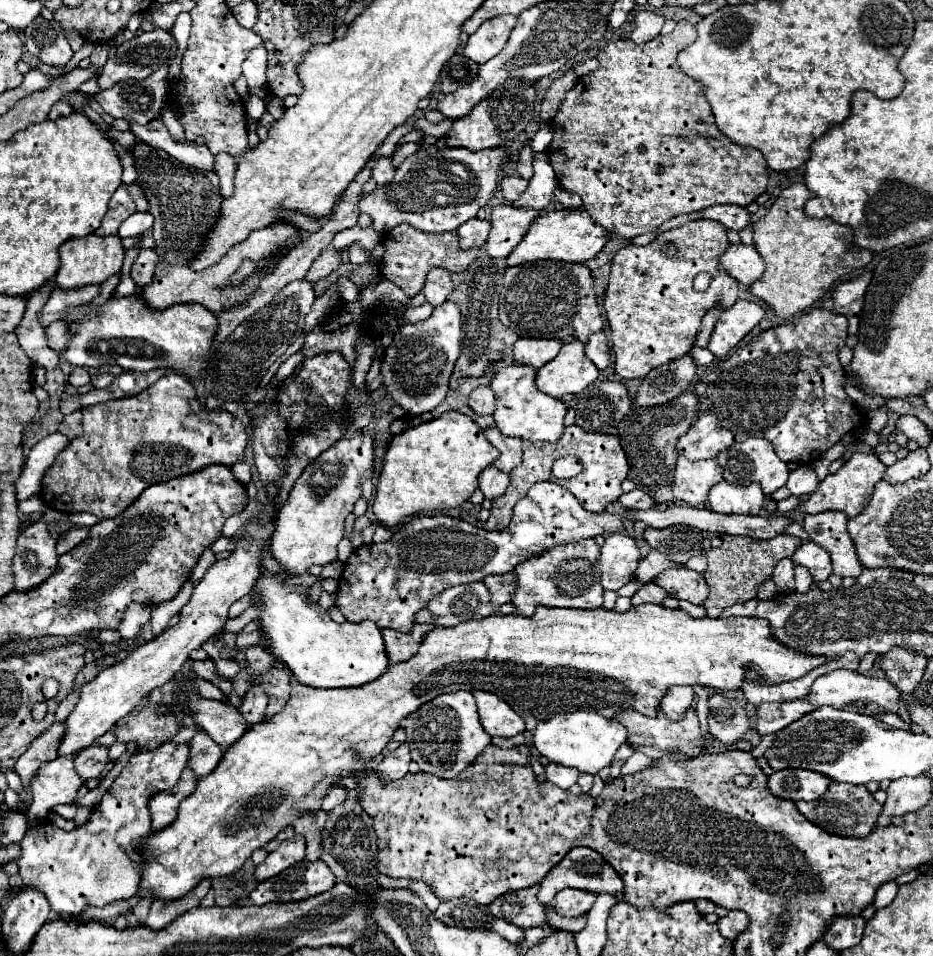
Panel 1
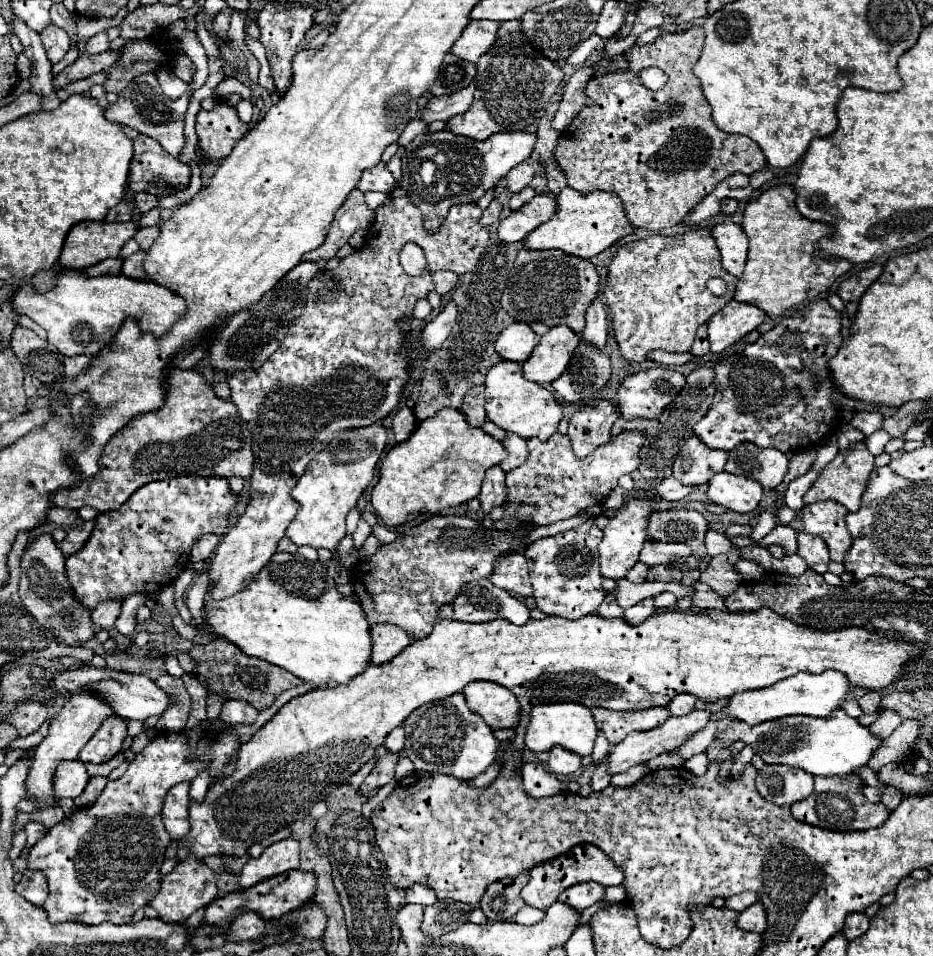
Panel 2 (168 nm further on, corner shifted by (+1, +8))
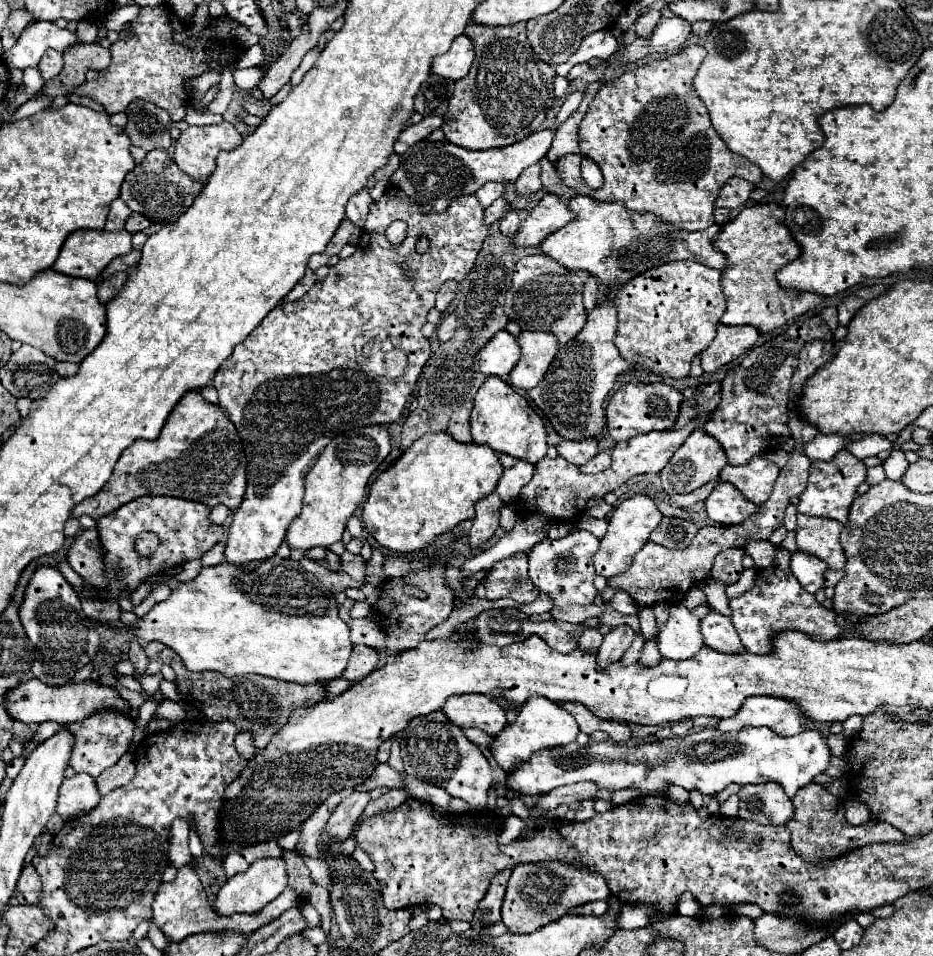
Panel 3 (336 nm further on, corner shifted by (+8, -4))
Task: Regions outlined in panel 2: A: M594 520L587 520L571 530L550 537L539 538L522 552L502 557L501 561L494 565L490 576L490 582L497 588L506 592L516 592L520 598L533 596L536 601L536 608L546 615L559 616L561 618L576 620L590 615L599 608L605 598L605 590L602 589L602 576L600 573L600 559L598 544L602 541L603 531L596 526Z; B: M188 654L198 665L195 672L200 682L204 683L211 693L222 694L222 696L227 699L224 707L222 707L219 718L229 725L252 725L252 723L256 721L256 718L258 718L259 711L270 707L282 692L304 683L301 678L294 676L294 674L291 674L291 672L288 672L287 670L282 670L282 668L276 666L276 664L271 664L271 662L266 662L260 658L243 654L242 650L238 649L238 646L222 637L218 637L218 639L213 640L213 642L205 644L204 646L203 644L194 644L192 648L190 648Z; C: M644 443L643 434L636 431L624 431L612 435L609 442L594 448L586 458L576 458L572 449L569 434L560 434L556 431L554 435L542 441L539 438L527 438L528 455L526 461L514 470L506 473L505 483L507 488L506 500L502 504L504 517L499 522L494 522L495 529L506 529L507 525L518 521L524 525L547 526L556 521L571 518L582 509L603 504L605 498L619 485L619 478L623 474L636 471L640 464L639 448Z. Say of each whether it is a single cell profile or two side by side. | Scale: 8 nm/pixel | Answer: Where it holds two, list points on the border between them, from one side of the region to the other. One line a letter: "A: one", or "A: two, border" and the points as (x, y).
A: two, border (522, 551), (526, 560), (533, 595)
B: two, border (227, 699), (244, 699), (258, 711)
C: one

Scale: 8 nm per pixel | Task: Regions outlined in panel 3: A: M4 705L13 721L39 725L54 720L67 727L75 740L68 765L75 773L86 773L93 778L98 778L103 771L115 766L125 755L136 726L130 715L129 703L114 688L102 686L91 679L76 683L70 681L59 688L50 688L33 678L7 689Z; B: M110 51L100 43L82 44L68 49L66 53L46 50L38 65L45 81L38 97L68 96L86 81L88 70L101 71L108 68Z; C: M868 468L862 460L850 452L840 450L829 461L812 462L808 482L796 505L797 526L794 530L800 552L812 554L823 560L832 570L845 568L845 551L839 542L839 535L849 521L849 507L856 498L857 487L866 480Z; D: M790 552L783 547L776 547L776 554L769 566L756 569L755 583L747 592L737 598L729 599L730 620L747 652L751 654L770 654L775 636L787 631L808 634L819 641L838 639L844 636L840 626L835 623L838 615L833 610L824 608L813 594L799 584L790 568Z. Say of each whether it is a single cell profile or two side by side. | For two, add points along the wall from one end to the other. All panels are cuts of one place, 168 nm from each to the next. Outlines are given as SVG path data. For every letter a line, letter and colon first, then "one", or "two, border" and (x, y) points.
A: two, border (129, 713), (112, 708), (99, 709), (79, 721), (67, 722), (64, 725)
B: two, border (63, 53), (61, 71), (55, 77), (45, 82)
C: two, border (798, 513), (835, 519), (843, 525)
D: one

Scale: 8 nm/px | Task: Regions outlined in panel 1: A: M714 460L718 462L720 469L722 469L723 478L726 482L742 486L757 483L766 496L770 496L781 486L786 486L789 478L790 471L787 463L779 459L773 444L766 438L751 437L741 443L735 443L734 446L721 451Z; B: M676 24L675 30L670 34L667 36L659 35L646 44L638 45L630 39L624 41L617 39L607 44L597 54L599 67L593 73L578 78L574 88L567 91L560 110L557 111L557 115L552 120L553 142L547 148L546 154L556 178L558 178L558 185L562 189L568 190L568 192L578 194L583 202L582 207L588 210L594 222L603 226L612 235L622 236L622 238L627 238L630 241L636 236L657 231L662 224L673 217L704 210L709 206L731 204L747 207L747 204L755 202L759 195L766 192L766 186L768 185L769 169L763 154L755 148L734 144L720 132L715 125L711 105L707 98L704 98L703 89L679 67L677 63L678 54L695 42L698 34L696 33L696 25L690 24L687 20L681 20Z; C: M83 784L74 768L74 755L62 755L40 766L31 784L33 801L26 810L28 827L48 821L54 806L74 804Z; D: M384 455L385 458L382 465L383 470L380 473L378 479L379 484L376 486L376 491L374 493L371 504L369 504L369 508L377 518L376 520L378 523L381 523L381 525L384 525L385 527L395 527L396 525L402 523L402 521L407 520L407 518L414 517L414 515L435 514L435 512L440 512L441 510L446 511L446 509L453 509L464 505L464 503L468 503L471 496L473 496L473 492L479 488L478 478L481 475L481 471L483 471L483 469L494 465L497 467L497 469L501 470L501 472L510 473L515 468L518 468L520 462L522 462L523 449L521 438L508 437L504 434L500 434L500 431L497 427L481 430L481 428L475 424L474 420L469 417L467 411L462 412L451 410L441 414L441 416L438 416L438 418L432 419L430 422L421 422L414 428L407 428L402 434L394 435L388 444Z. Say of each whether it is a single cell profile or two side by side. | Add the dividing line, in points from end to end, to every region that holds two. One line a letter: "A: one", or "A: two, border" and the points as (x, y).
A: one
B: one
C: one
D: two, border (484, 430), (484, 436), (499, 453), (493, 462), (494, 464)

